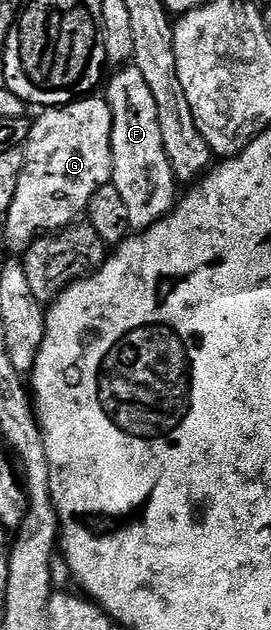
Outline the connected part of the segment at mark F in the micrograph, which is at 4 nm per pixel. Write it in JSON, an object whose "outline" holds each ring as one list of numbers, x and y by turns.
{"outline":[[133,65,113,73,115,75,110,79,110,95,108,94,112,113,112,182,116,189,120,189,120,197,124,197,124,209,128,209,131,228,141,233,173,211,176,180,164,147,156,97,152,95,148,81,144,81,144,77]]}

